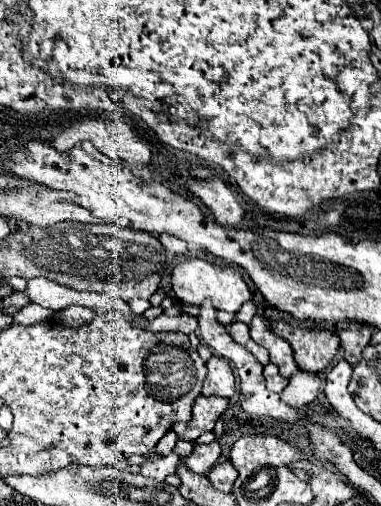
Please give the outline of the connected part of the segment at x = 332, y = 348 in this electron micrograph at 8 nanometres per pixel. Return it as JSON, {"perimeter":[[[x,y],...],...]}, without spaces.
{"perimeter":[[[284,320],[272,322],[272,332],[282,336],[292,346],[294,360],[304,372],[324,370],[340,346],[338,336],[328,330],[300,330],[292,328]]]}

